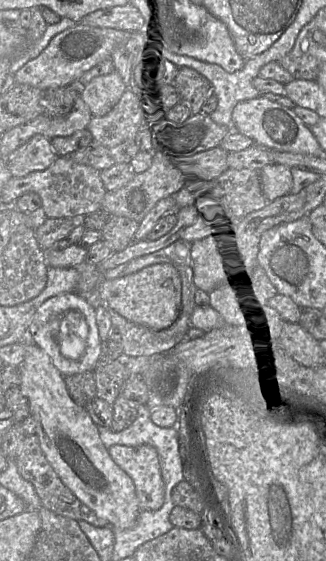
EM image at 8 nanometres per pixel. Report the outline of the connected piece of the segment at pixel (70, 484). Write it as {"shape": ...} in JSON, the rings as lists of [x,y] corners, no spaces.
{"shape":[[[35,344],[27,345],[19,370],[20,390],[29,401],[41,449],[62,482],[113,528],[133,527],[141,511],[135,485],[130,476],[112,460],[89,413],[71,398],[64,376],[50,357]]]}

